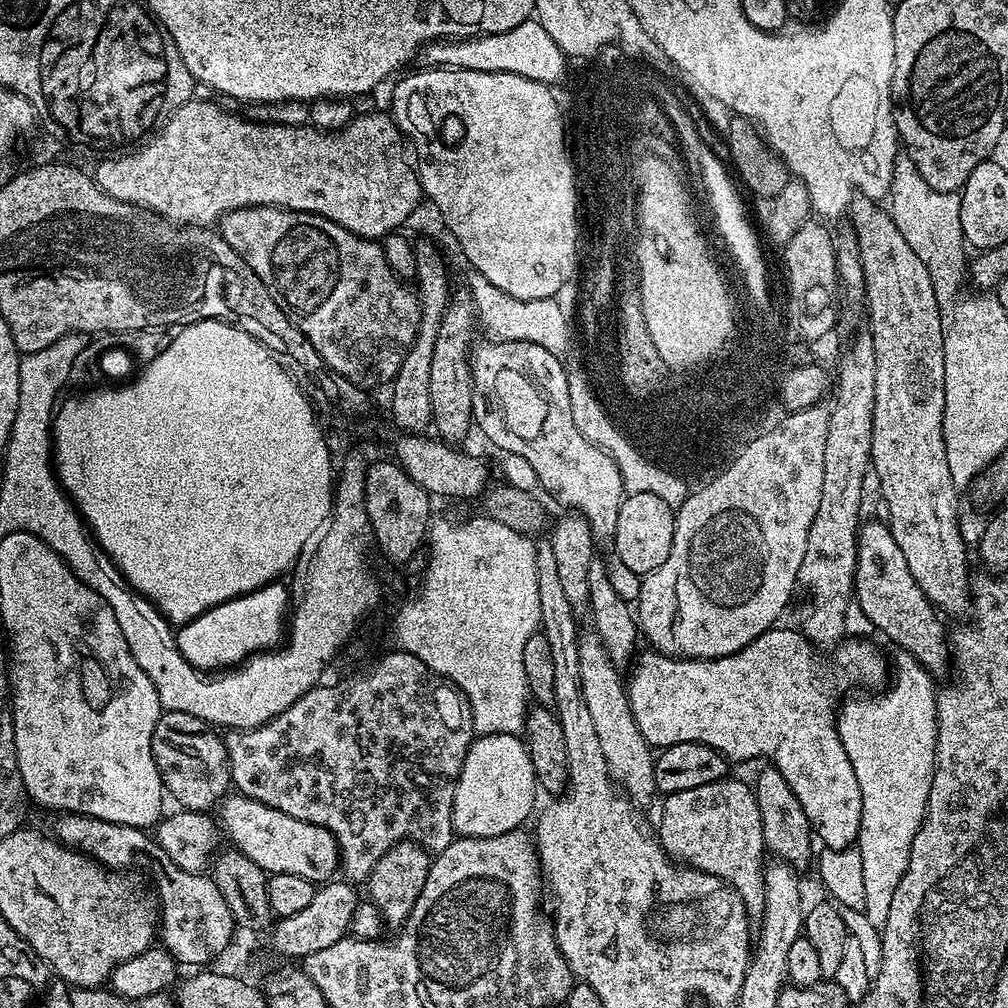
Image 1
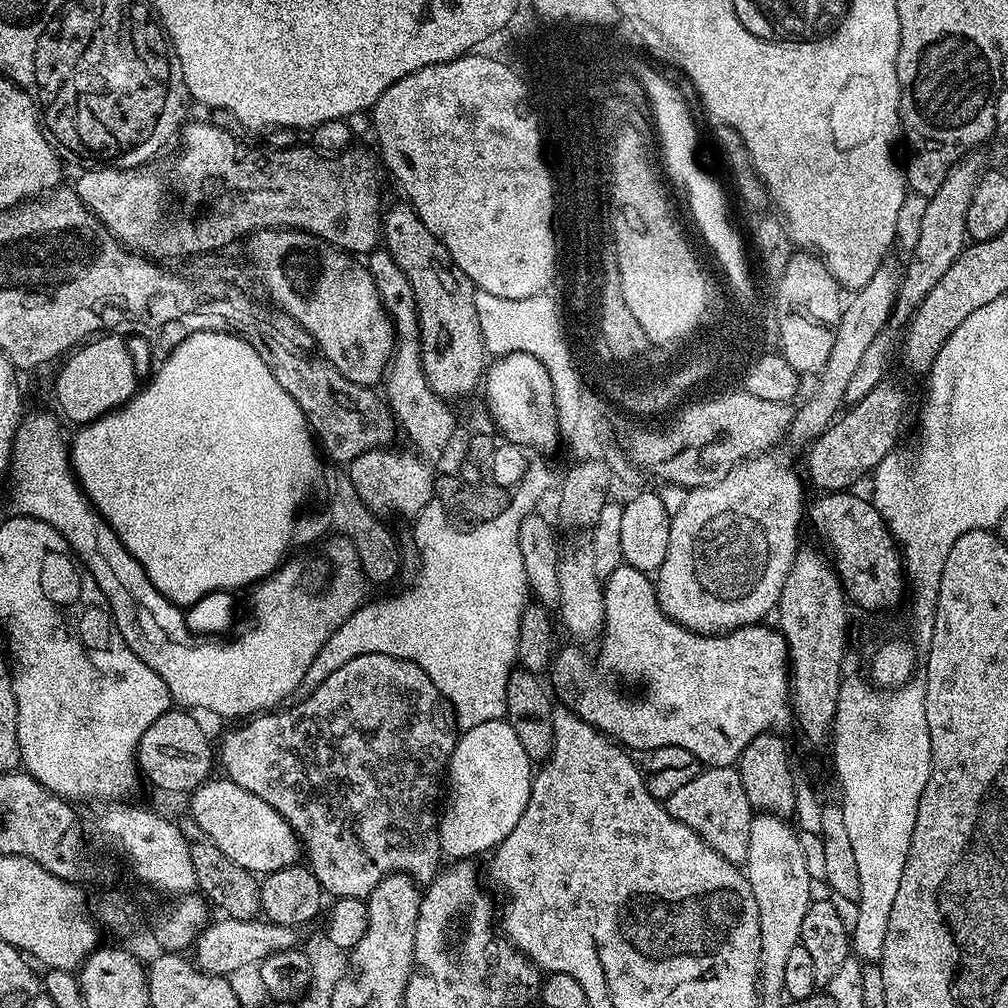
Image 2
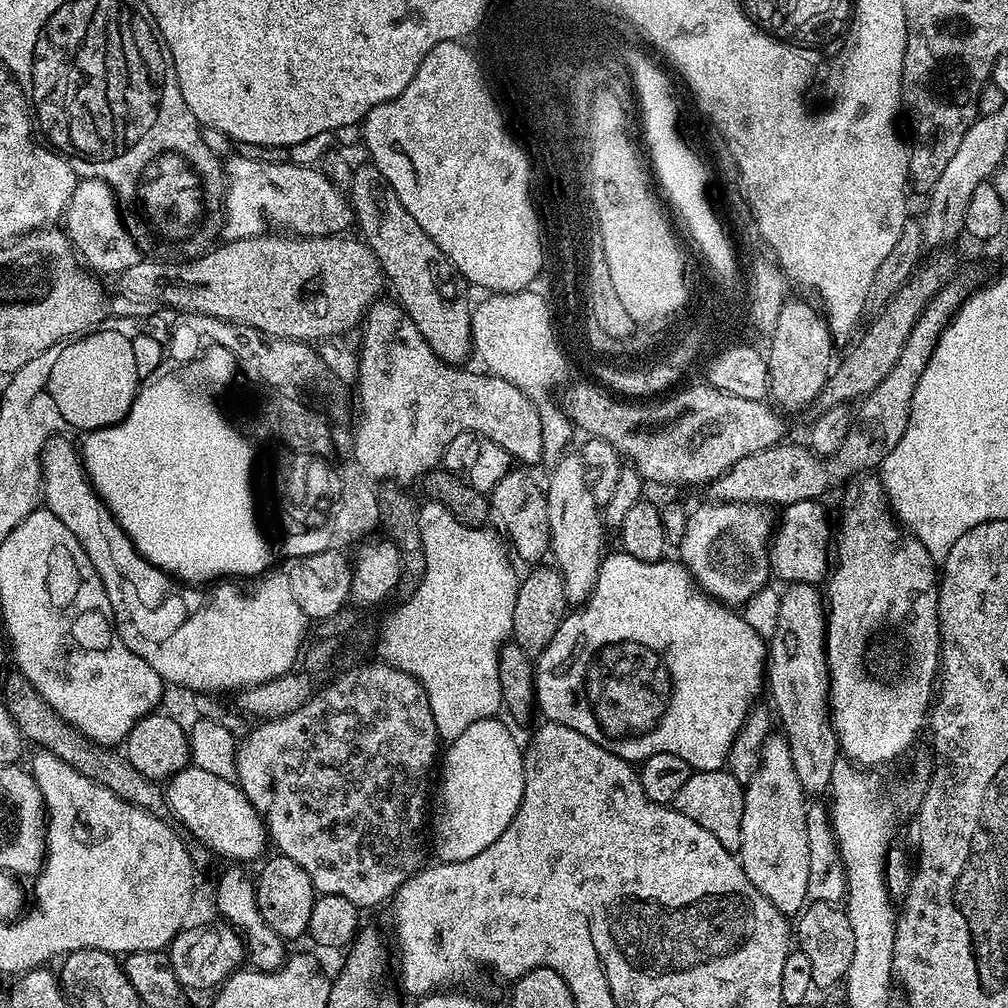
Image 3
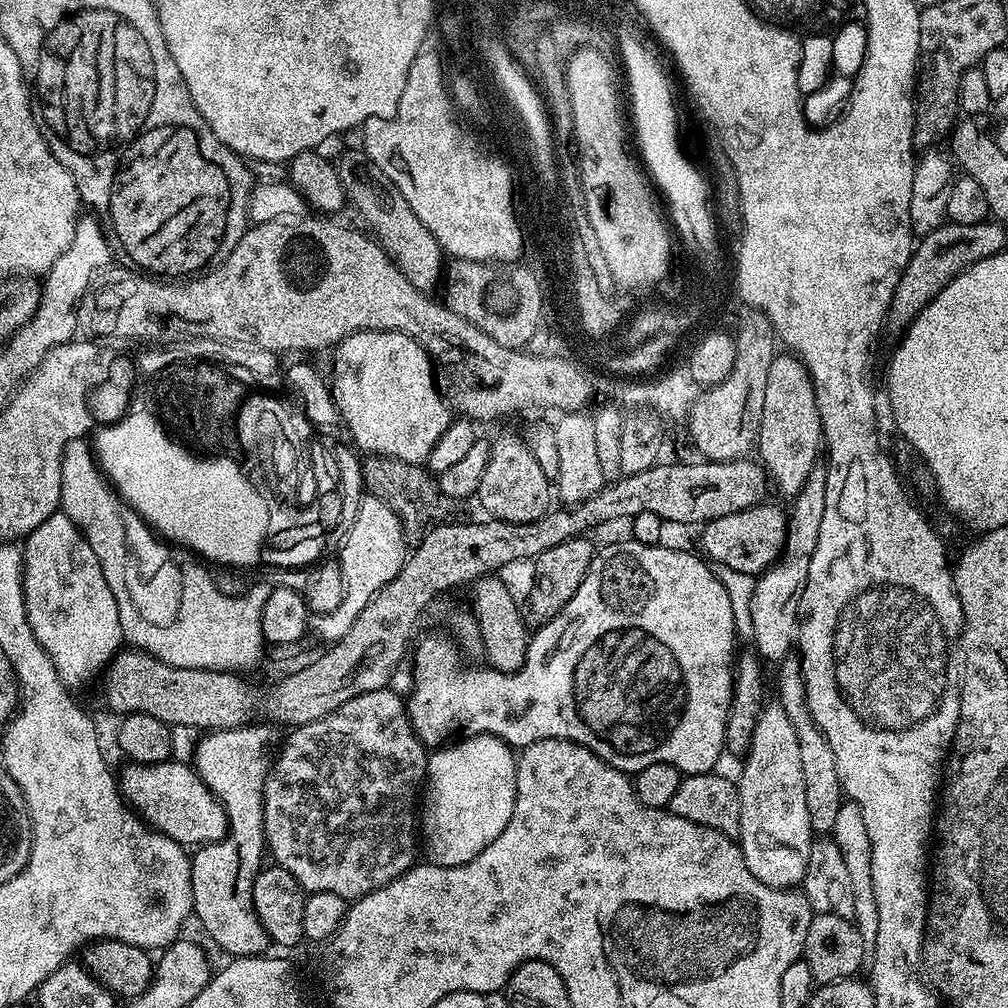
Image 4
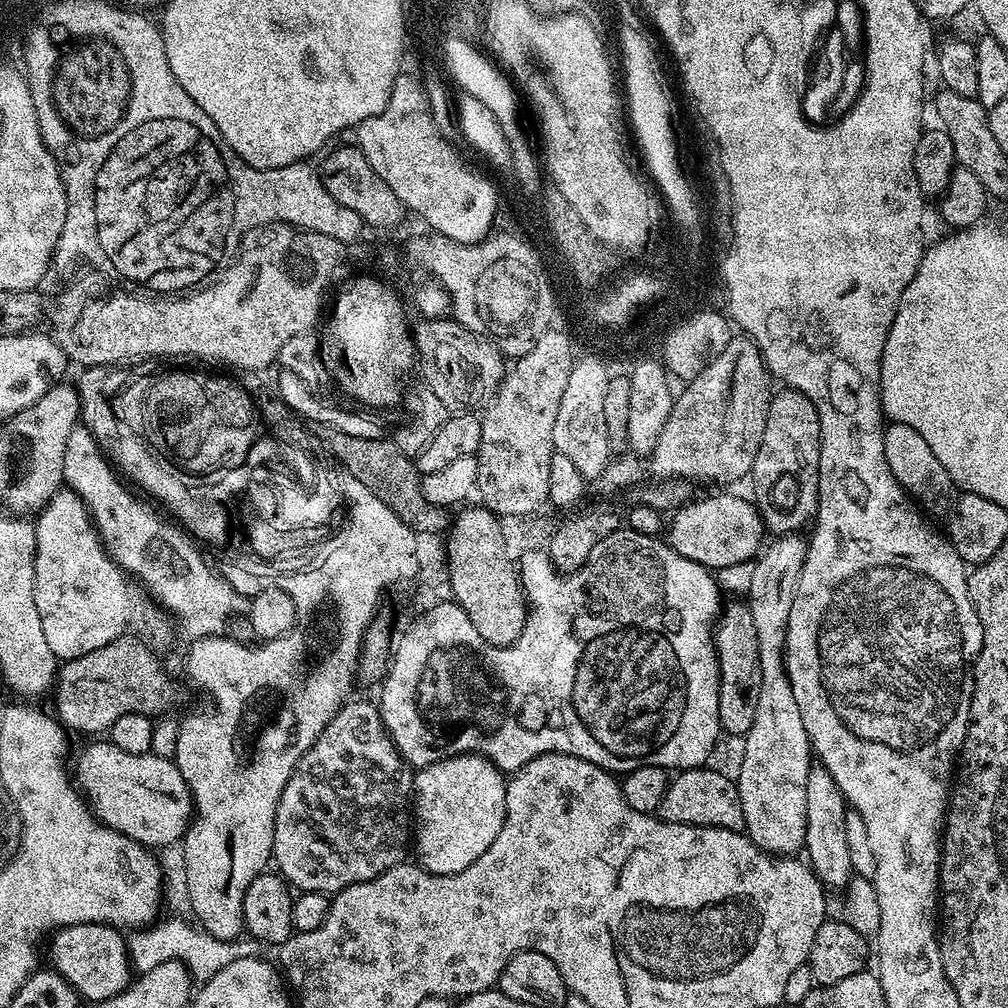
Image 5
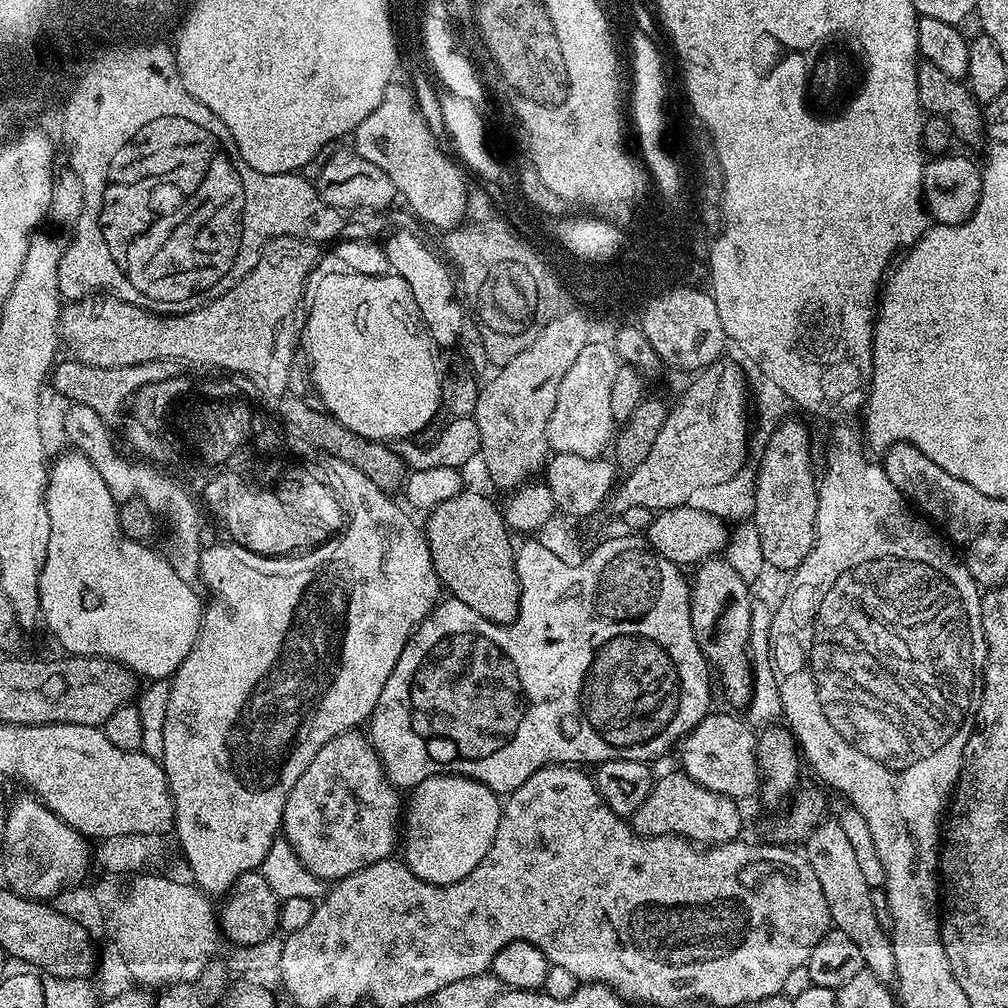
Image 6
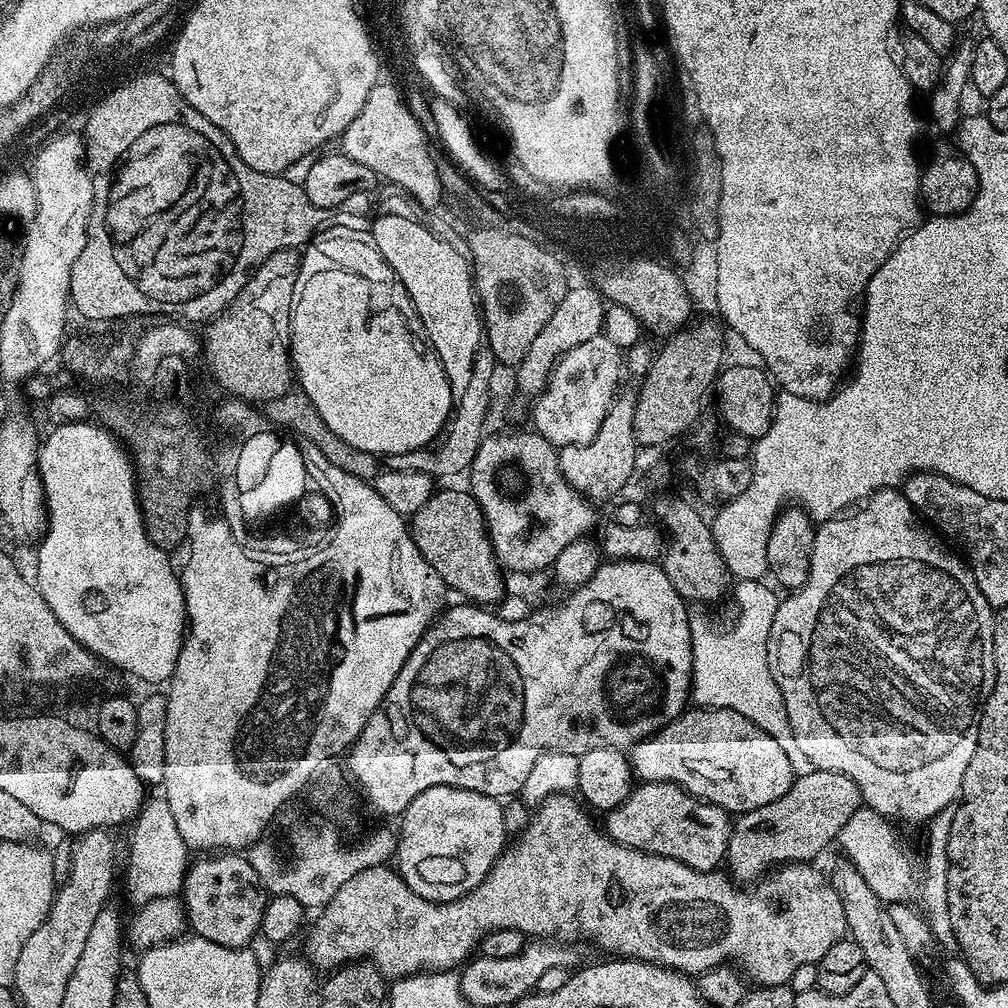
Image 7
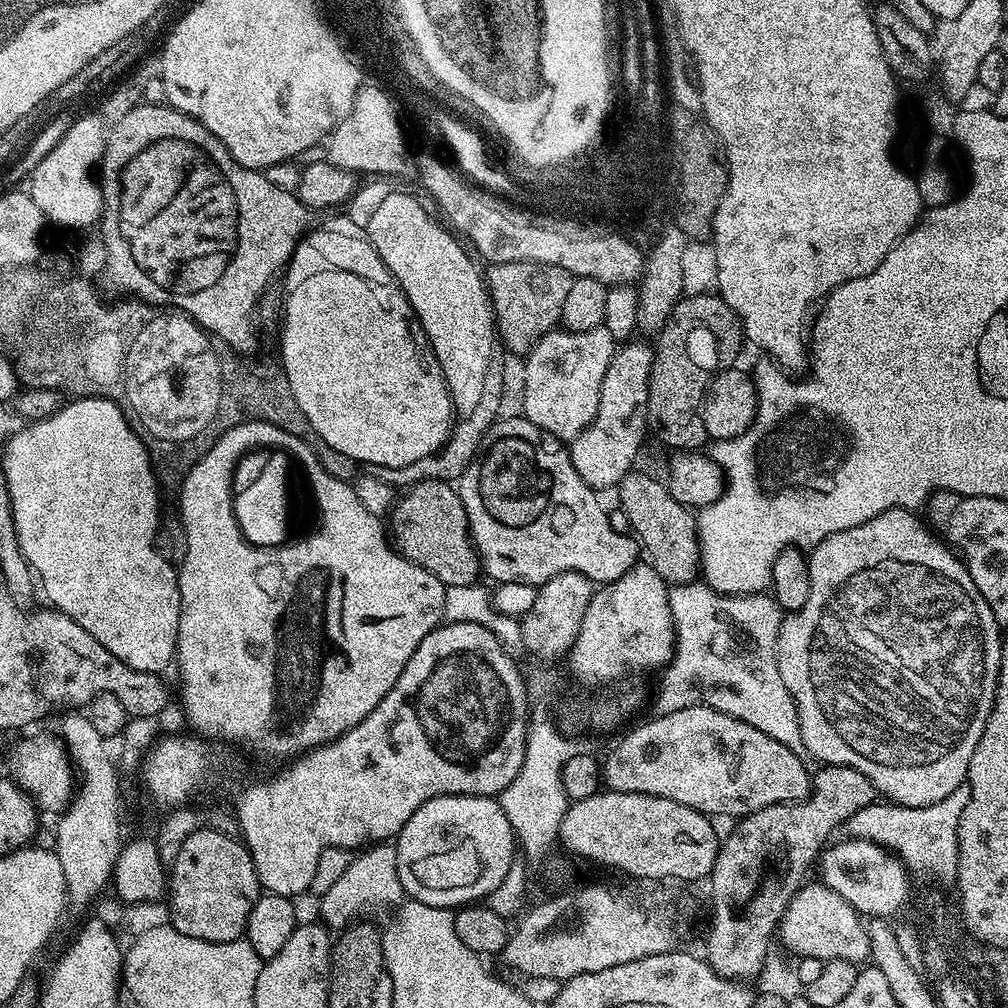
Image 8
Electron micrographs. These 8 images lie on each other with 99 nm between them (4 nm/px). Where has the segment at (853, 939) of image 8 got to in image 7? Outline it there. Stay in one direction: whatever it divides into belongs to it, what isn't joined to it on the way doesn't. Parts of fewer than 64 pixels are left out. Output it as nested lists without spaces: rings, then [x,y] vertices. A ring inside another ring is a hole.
[[[553,794],[547,796],[533,812],[536,813],[533,814],[532,821],[521,830],[520,837],[513,844],[511,841],[505,847],[503,854],[496,860],[490,874],[486,874],[484,881],[457,900],[451,900],[445,904],[435,904],[414,894],[414,890],[410,890],[406,886],[399,871],[392,866],[378,865],[355,874],[354,878],[351,878],[350,882],[346,882],[327,905],[319,909],[317,916],[320,917],[317,918],[316,925],[312,929],[310,929],[311,927],[307,929],[307,932],[309,931],[308,934],[306,932],[308,963],[312,965],[313,969],[328,974],[337,968],[344,967],[345,964],[360,961],[371,962],[385,978],[398,981],[404,976],[415,976],[417,972],[446,972],[459,969],[479,949],[480,942],[485,936],[488,936],[496,928],[513,928],[523,932],[528,938],[555,938],[560,942],[576,942],[572,940],[578,939],[579,936],[584,940],[596,939],[597,946],[604,951],[604,954],[611,954],[613,957],[625,960],[644,960],[648,964],[657,964],[663,968],[675,968],[676,971],[683,972],[689,978],[699,977],[700,973],[707,972],[709,968],[718,968],[731,962],[743,969],[747,979],[753,985],[787,985],[788,979],[792,977],[794,970],[798,970],[798,966],[819,964],[822,954],[826,954],[826,950],[830,950],[830,946],[834,946],[834,942],[845,939],[848,927],[846,926],[846,914],[842,914],[842,902],[838,902],[838,894],[834,890],[831,879],[825,873],[823,876],[818,869],[812,868],[816,866],[811,863],[801,862],[777,867],[767,873],[755,886],[749,887],[752,888],[749,892],[743,892],[740,889],[743,887],[733,883],[723,871],[699,872],[672,858],[634,850],[614,842],[608,837],[608,833],[604,831],[603,827],[598,826],[597,821],[595,824],[588,817],[589,809],[575,795]]]

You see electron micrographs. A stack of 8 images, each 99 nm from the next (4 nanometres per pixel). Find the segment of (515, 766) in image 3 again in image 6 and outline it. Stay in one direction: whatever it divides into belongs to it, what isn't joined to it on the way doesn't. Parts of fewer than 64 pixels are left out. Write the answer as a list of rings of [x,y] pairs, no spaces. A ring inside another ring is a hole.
[[[451,774],[426,778],[411,789],[410,796],[412,801],[409,804],[407,801],[402,816],[402,859],[408,869],[428,884],[453,884],[466,878],[466,874],[470,874],[470,870],[474,870],[474,866],[478,866],[478,862],[486,858],[486,850],[490,850],[494,834],[498,834],[501,797],[482,782]]]

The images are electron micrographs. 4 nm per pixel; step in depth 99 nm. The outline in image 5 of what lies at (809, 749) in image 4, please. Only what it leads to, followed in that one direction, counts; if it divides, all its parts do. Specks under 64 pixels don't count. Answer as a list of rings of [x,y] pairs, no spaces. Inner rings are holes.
[[[812,766],[806,779],[806,826],[802,852],[812,873],[829,889],[847,889],[849,881],[854,876],[850,862],[850,848],[846,846],[848,811],[850,811],[849,805],[845,801],[842,790],[838,790],[838,782],[830,778],[830,770]]]

